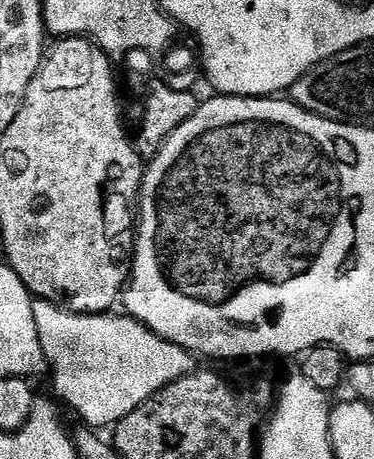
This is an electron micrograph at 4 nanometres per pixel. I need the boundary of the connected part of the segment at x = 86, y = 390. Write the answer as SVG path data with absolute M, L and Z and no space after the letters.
M37 298L32 304L34 325L38 325L38 341L42 341L42 353L46 353L50 375L56 378L56 391L64 403L72 406L72 411L87 428L115 428L138 405L146 402L151 395L192 374L194 356L192 352L155 335L150 328L142 325L127 313L105 313L98 315L78 315L58 303Z

